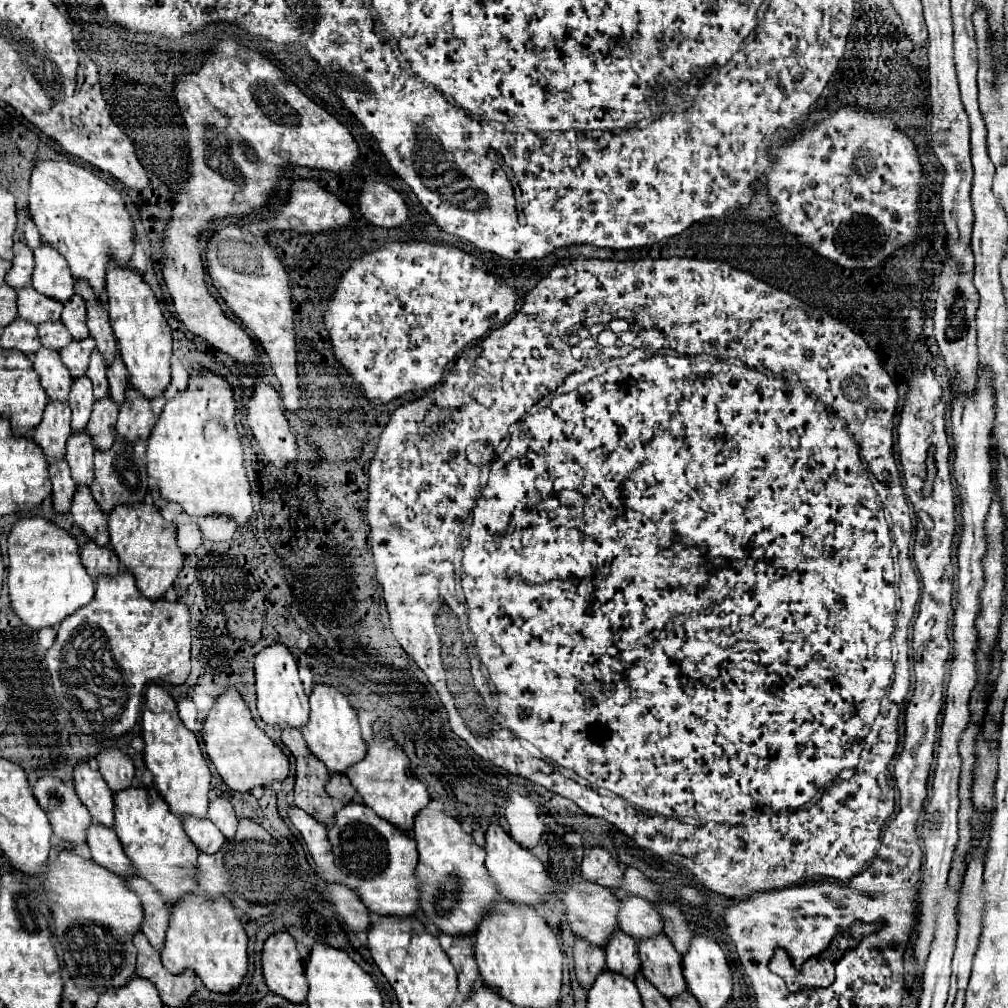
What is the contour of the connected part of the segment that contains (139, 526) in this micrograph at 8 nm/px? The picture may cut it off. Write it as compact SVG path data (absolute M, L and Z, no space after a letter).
M118 505L114 513L108 515L108 531L110 531L110 547L118 555L120 563L134 575L138 589L150 599L158 601L166 595L166 591L174 585L184 557L176 545L176 529L160 515L154 505L136 505L134 509L126 509L126 505Z

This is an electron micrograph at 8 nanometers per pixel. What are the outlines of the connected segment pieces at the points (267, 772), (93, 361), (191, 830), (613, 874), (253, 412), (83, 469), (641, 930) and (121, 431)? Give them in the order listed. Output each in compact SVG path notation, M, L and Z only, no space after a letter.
M226 689L226 693L218 697L216 705L208 713L204 721L202 741L220 779L232 791L250 793L254 787L270 787L276 781L284 781L290 773L288 757L262 729L256 727L250 709L234 689Z
M98 351L92 353L90 357L90 367L86 371L86 377L94 385L94 399L100 401L102 397L108 395L108 377L106 377L106 365L102 365L102 355Z
M184 817L184 831L202 853L218 853L226 841L210 819L194 821L194 817Z
M602 847L590 849L590 853L584 857L580 869L582 869L582 877L586 881L598 883L598 885L610 887L610 889L622 887L624 873L622 873L620 865L612 859L612 855Z
M256 383L254 385L254 393L250 395L248 405L246 405L246 421L248 421L248 427L252 429L256 443L260 445L260 449L268 461L272 461L278 469L284 469L286 465L294 463L294 459L298 455L296 437L292 435L288 421L284 417L284 411L280 409L280 397L270 383Z
M86 431L72 435L66 445L66 461L70 465L72 479L76 481L76 485L84 485L84 487L92 485L94 481L92 457L94 457L94 443L86 435Z
M626 897L620 901L618 923L620 929L634 937L636 941L660 935L664 929L660 913L640 897Z
M128 387L126 401L120 407L120 415L118 415L118 425L116 425L118 435L128 443L146 441L154 425L156 425L156 417L150 409L150 401L146 401L146 397L142 397L136 389Z

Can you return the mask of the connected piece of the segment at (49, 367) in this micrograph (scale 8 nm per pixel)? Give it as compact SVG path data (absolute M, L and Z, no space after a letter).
M40 349L34 357L34 371L48 393L52 401L68 401L68 393L72 387L72 377L66 365L62 365L60 353L54 353L54 349Z

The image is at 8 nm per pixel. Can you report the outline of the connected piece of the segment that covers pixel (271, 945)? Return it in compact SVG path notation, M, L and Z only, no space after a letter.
M274 933L266 939L262 949L262 969L266 985L272 993L290 1003L304 1003L308 995L308 981L304 963L298 955L296 943L288 933Z

